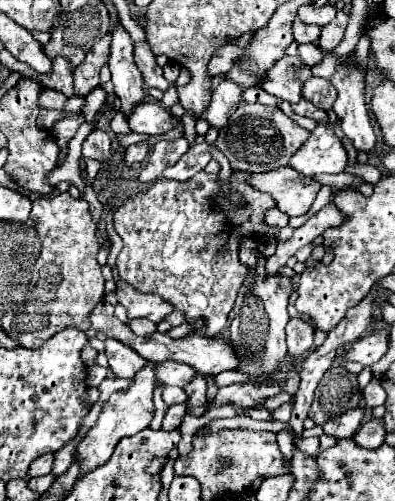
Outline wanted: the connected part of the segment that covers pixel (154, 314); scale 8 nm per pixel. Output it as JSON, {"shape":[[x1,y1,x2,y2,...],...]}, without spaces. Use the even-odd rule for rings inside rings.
{"shape":[[117,282,117,300,127,308,129,318,149,318,151,322,163,320,167,314,173,312,171,304,167,304,161,296,155,294,143,294,135,290,131,284]]}

